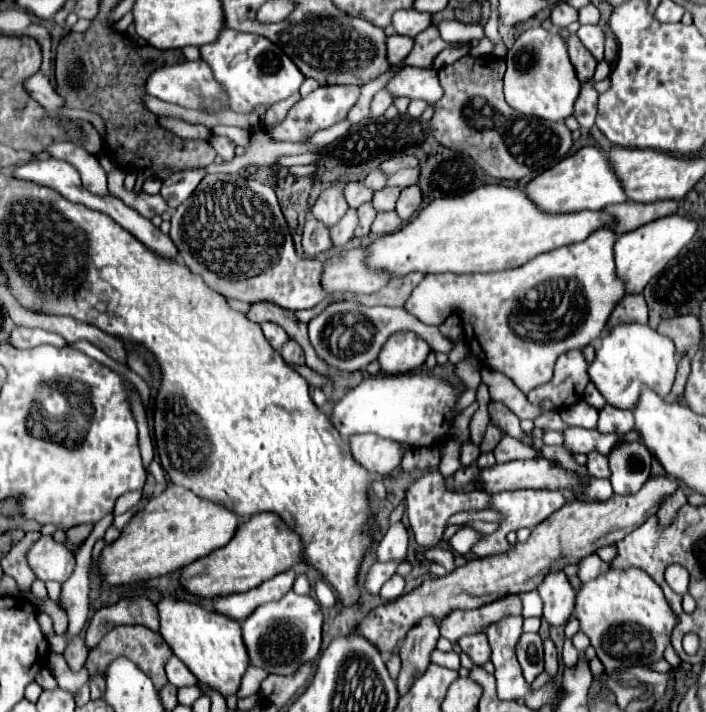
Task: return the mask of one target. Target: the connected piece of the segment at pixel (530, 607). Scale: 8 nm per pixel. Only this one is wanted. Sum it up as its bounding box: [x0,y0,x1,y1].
[522,591,542,617]

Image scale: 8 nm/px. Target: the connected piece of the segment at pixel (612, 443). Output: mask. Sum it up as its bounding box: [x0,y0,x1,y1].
[564,427,642,455]

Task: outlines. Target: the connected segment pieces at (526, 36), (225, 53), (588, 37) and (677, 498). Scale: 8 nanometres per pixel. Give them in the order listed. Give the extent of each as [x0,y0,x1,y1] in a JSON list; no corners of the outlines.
[[504,27,580,121],[200,29,304,111],[576,25,604,61],[658,487,688,525]]

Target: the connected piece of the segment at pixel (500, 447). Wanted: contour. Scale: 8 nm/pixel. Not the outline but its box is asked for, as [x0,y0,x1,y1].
[494,435,536,463]

